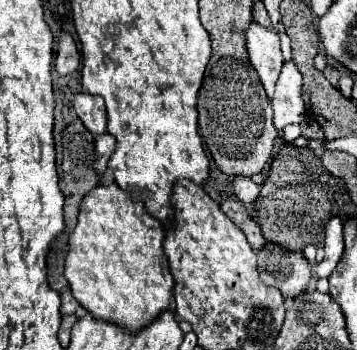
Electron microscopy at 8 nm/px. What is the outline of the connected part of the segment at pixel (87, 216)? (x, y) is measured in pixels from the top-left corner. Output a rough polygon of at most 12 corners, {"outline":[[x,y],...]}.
{"outline":[[116,183],[92,189],[64,277],[130,333],[168,311],[162,223]]}

